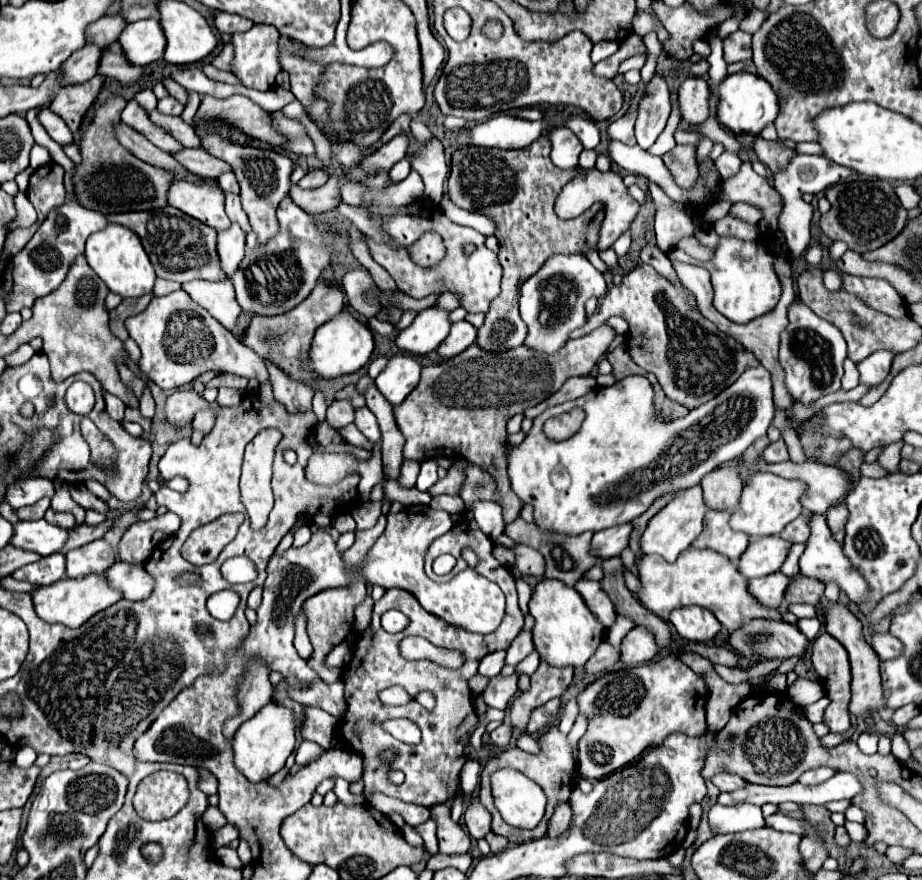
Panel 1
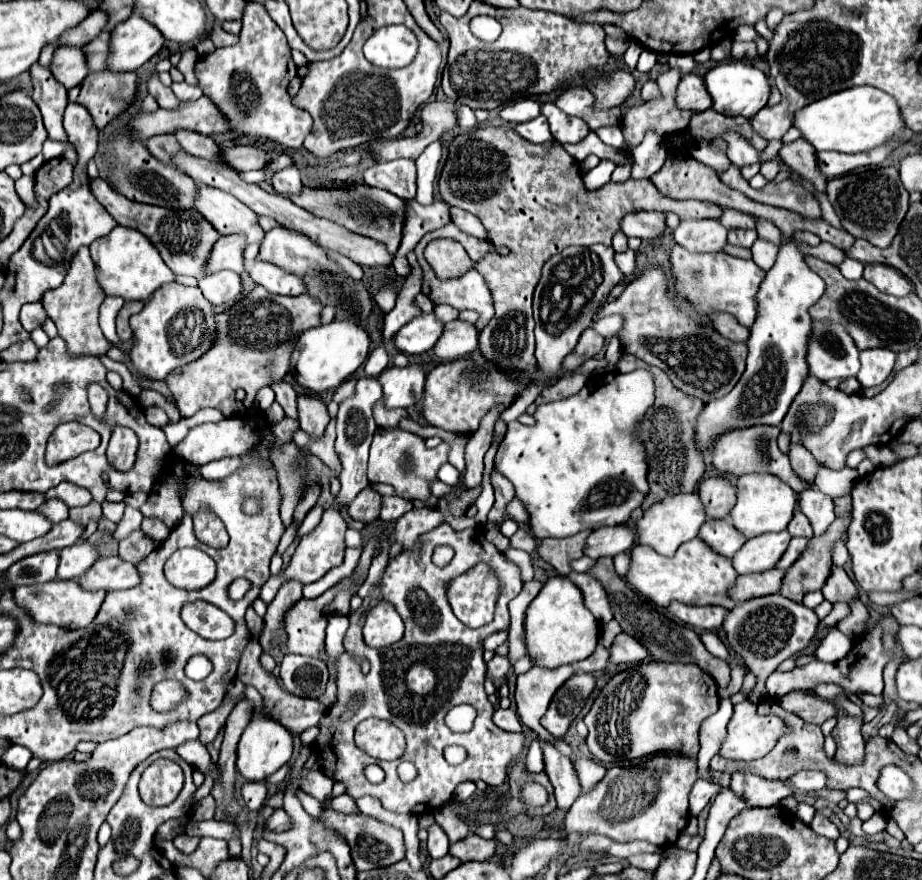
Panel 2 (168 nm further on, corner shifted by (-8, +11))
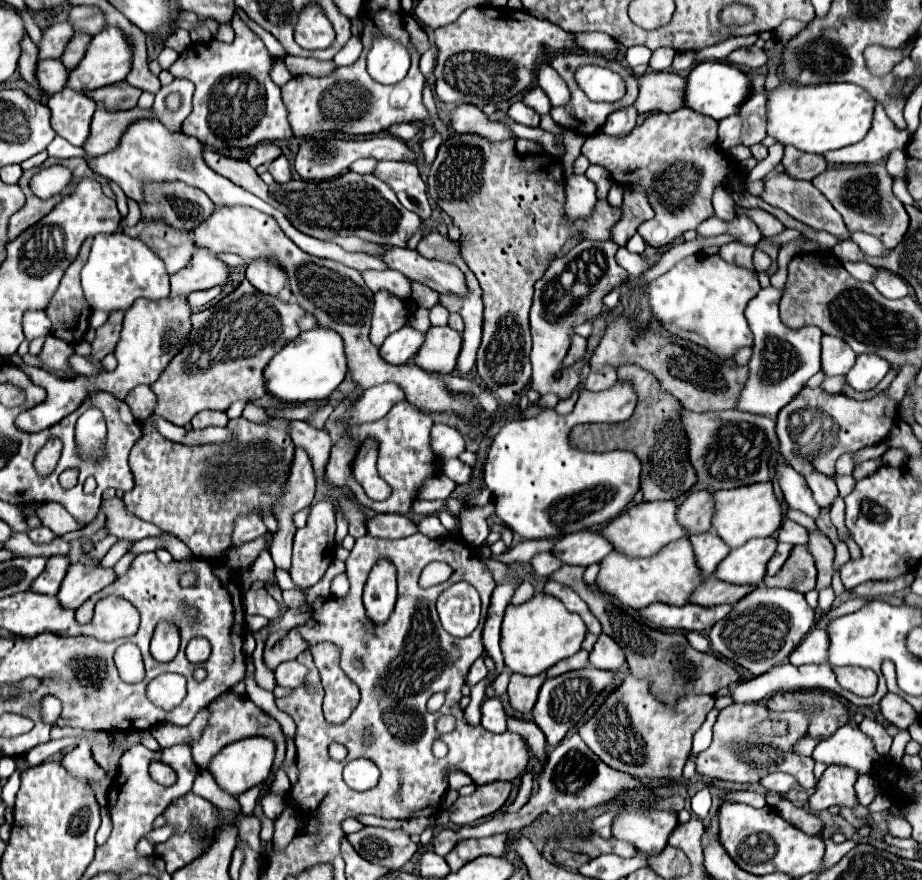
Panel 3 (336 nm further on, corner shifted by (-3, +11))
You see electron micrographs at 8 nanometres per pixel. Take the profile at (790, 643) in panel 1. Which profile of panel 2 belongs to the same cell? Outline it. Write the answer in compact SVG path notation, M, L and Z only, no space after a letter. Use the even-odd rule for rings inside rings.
M768 594L768 596L746 600L742 604L736 604L728 612L722 624L726 632L726 642L730 650L740 656L748 672L756 676L756 686L748 696L752 704L758 704L764 698L768 698L766 692L768 674L774 672L786 658L798 656L810 644L810 640L816 636L818 622L820 620L814 610L806 608L800 602L784 598L782 594Z

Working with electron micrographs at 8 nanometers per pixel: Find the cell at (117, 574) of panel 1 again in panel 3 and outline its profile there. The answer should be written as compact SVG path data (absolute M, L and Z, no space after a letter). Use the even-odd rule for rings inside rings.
M71 564L57 598L65 608L77 610L89 596L111 586L115 578L115 570L103 568L101 564Z

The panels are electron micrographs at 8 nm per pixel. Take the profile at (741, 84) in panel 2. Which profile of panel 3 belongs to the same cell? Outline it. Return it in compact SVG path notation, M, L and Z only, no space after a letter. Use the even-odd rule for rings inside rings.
M701 62L687 76L685 106L693 108L695 112L711 116L713 120L723 120L723 118L739 112L739 108L747 100L749 92L751 92L751 82L737 66L727 64L727 62Z

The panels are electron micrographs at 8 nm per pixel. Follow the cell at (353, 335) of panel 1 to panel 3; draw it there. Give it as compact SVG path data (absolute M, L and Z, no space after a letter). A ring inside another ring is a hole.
M313 328L301 332L295 340L291 340L265 368L265 384L267 392L285 404L309 402L309 400L325 400L331 392L343 382L347 374L347 358L343 348L343 338L329 328Z

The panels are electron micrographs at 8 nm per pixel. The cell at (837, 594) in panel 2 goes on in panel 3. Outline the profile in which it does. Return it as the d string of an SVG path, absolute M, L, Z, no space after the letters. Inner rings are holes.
M809 534L809 552L815 558L815 566L817 566L817 588L815 590L823 590L831 586L831 578L835 574L833 562L835 562L835 548L831 544L831 540L823 534Z

